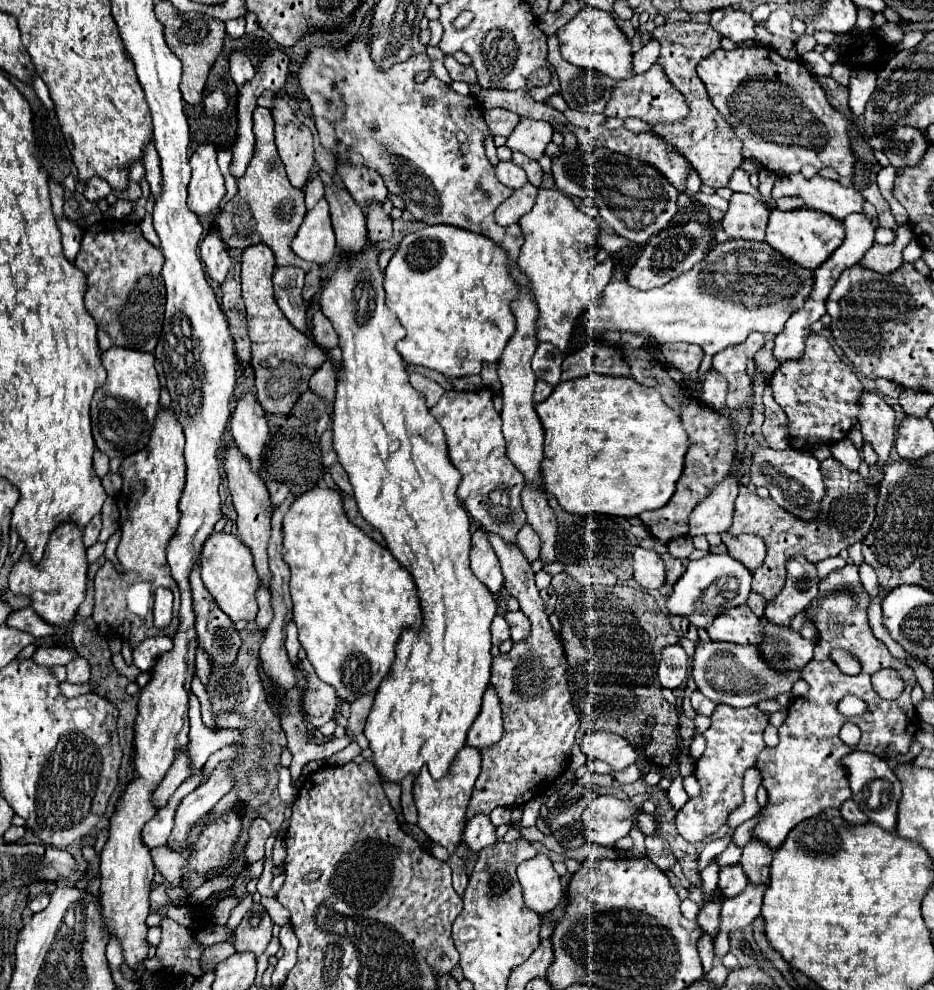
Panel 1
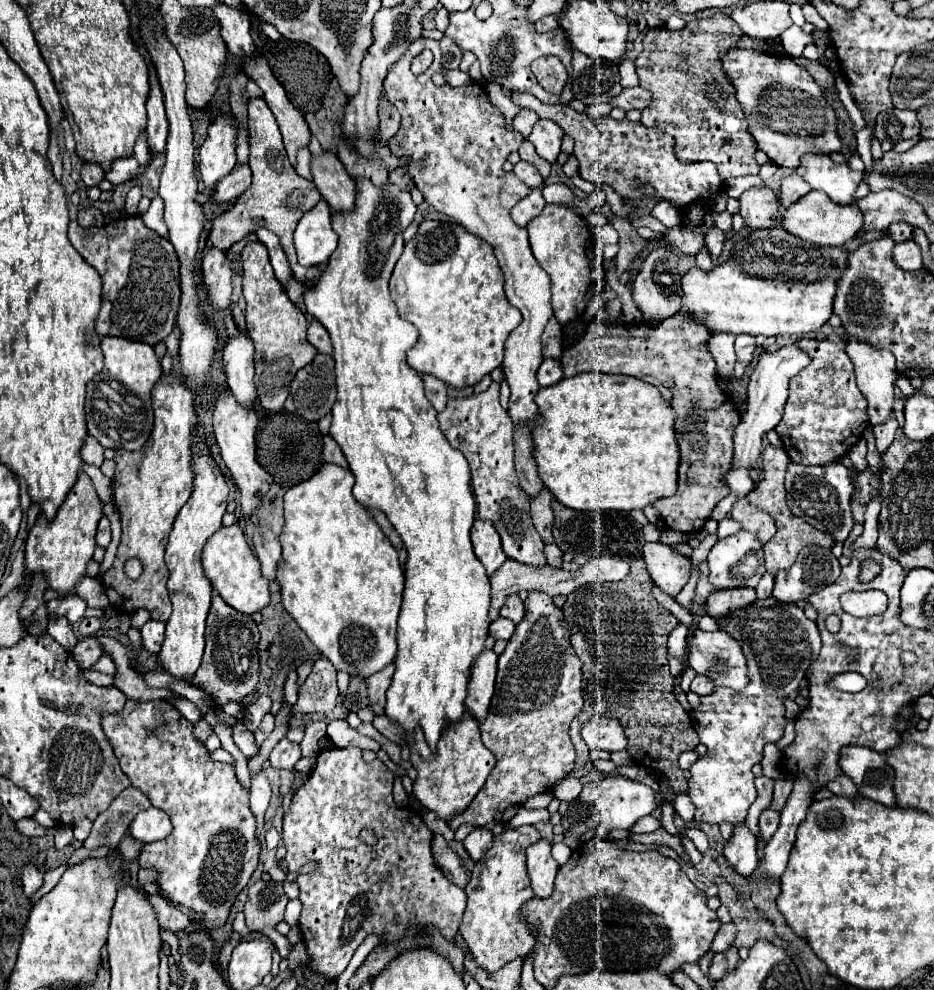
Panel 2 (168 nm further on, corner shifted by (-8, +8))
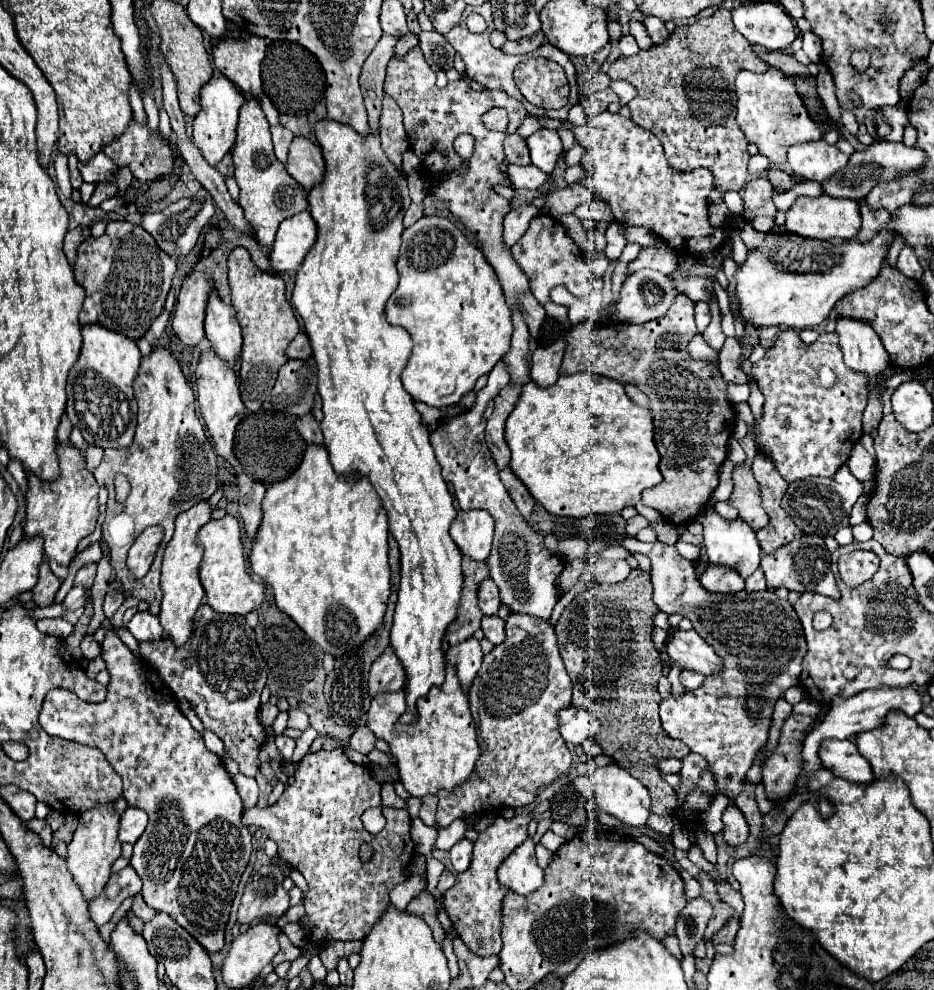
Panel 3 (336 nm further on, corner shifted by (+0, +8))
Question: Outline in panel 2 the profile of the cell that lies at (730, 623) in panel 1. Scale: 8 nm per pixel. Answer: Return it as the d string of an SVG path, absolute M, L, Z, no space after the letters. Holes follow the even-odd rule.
M747 587L717 589L707 597L705 609L709 615L719 619L719 617L725 617L727 613L731 613L735 609L743 609L745 605L749 605L755 599L757 599L755 589L747 589Z

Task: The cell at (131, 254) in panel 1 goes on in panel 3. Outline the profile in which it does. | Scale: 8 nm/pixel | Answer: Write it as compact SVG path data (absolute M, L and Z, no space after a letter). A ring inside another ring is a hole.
M109 221L107 231L101 237L89 235L77 247L73 271L77 283L87 291L79 313L81 325L99 323L133 341L141 339L149 331L151 323L163 313L175 269L175 259L163 253L163 249L155 245L155 239L141 225L133 225L129 221Z

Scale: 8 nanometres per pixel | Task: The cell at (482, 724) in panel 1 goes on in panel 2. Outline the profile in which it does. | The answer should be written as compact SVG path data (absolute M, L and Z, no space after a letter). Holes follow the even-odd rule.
M483 649L481 655L471 665L471 675L467 683L465 707L481 721L487 715L487 705L493 697L497 673L497 655L491 649Z

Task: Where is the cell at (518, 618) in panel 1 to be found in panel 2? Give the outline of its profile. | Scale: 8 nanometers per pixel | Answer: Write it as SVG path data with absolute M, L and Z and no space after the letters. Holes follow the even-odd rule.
M513 593L513 595L509 595L507 597L507 601L505 601L505 605L501 607L501 611L499 611L503 617L507 617L507 619L511 619L513 623L519 623L521 621L521 617L523 617L523 601L519 599L519 595L517 593Z

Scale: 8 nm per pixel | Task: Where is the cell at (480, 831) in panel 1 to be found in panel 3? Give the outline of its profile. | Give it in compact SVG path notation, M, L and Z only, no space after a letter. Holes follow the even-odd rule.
M461 839L451 847L451 851L449 851L451 863L457 873L465 871L471 865L471 851L473 851L473 843L469 839Z

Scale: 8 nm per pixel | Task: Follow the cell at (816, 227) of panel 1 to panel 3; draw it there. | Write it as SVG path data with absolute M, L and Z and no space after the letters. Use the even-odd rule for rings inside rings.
M829 195L821 197L797 197L791 209L787 211L785 219L785 229L801 235L801 237L811 237L811 239L821 239L829 241L835 237L841 239L853 239L861 227L861 215L859 215L859 203L853 199L837 199Z

